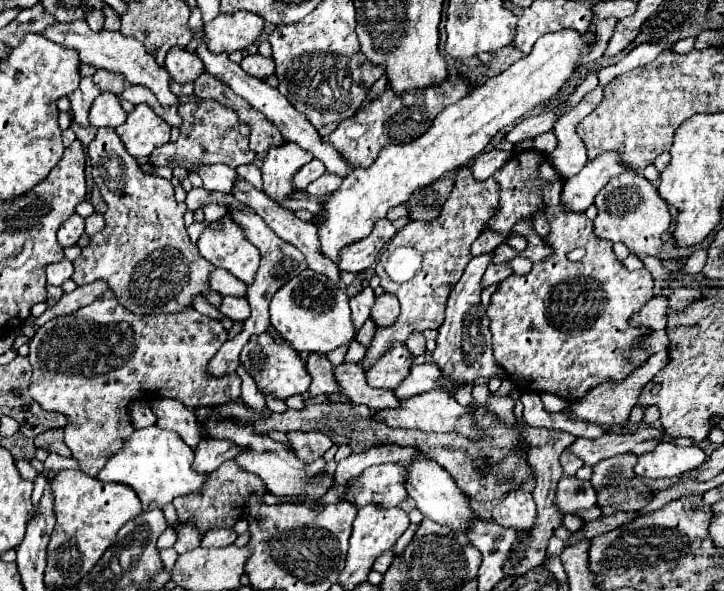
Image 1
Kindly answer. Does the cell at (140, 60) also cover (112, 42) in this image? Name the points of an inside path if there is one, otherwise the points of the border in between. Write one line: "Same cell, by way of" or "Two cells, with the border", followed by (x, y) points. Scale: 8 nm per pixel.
Same cell, by way of (140, 59)

